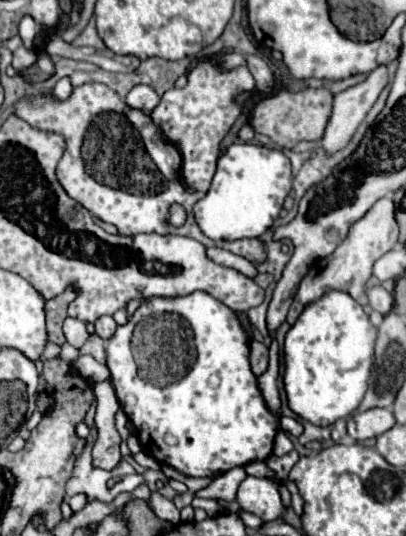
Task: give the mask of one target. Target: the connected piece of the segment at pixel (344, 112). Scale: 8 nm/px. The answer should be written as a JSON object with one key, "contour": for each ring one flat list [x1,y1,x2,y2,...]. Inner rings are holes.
{"contour":[[378,66,378,68,374,68,368,76,366,76,366,80,364,82,360,82,360,84,356,84,356,86,350,86,348,90,344,90,344,92,338,92,336,96,334,96,334,110,332,110,332,118,330,118,330,122,328,122,328,126,326,126,326,132,324,132,324,138,320,140,320,144,322,144,322,148,326,150,326,152,338,152,338,150,342,150,348,142,350,142,350,138,352,138,352,134,358,131,358,128,364,124,364,120,372,114,372,118,374,120,370,120,370,124,368,124,368,130,370,126,373,125,376,116,379,113,370,112,373,106,375,106,376,100,378,96,380,96,380,92,384,90,384,86,388,84,388,70,386,70,386,66]]}

